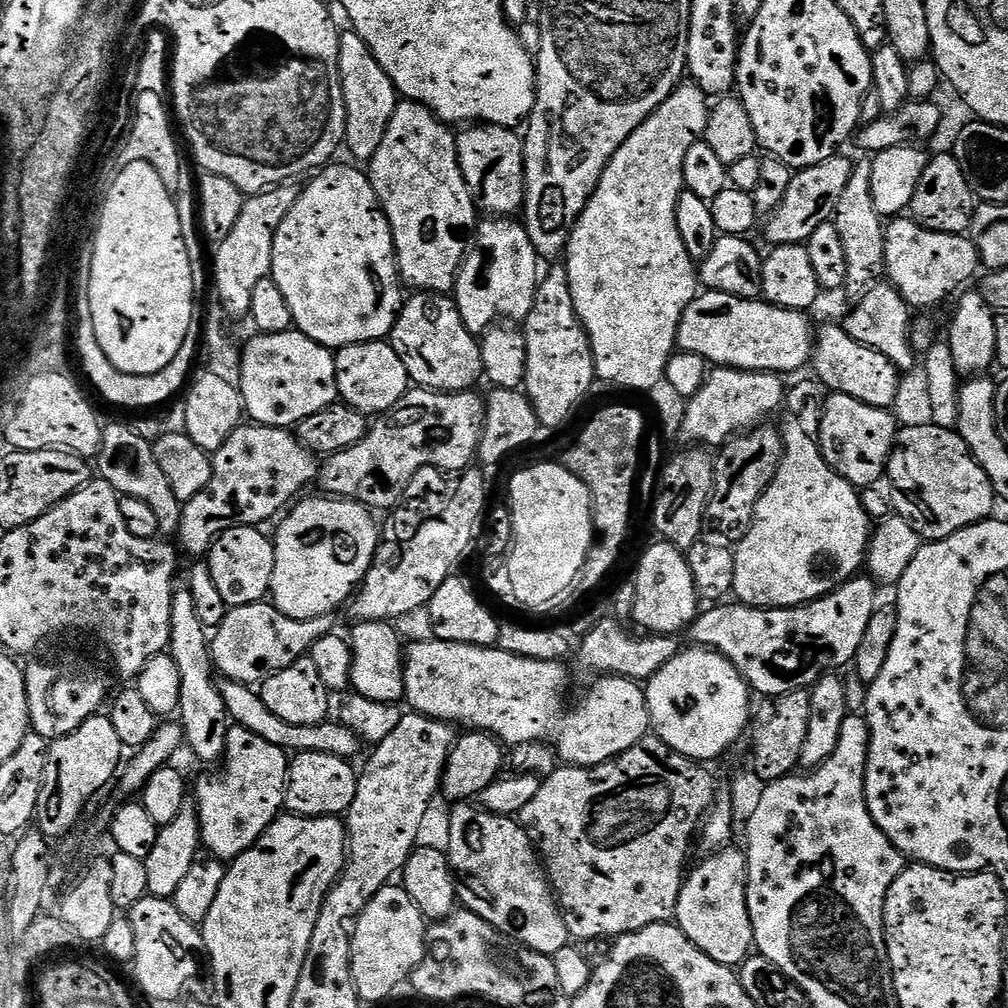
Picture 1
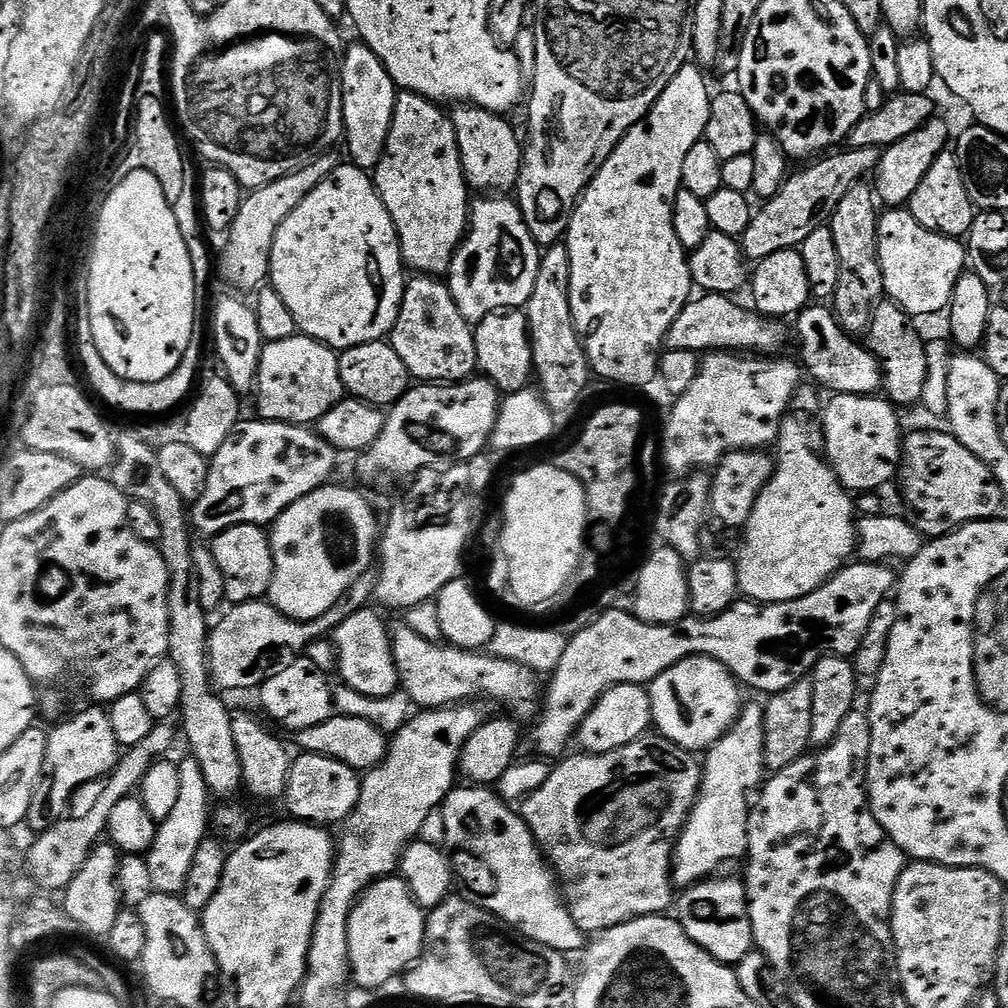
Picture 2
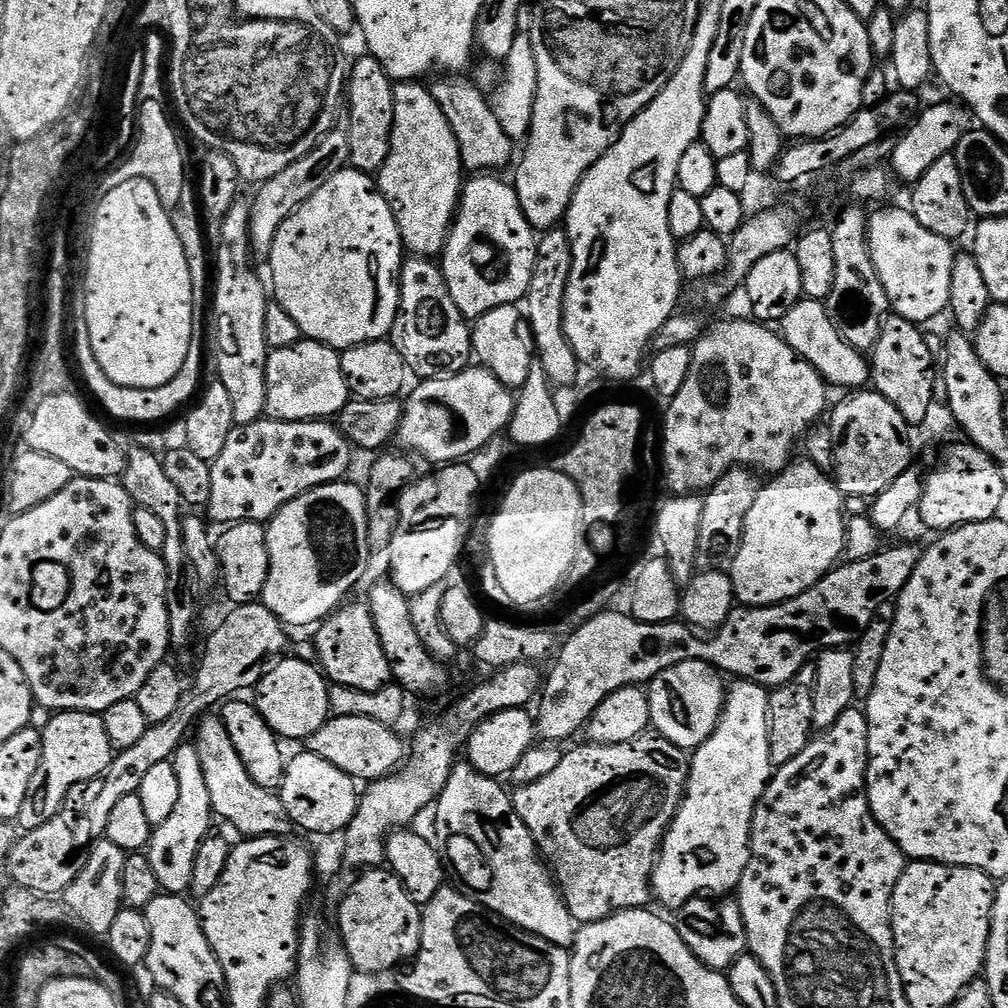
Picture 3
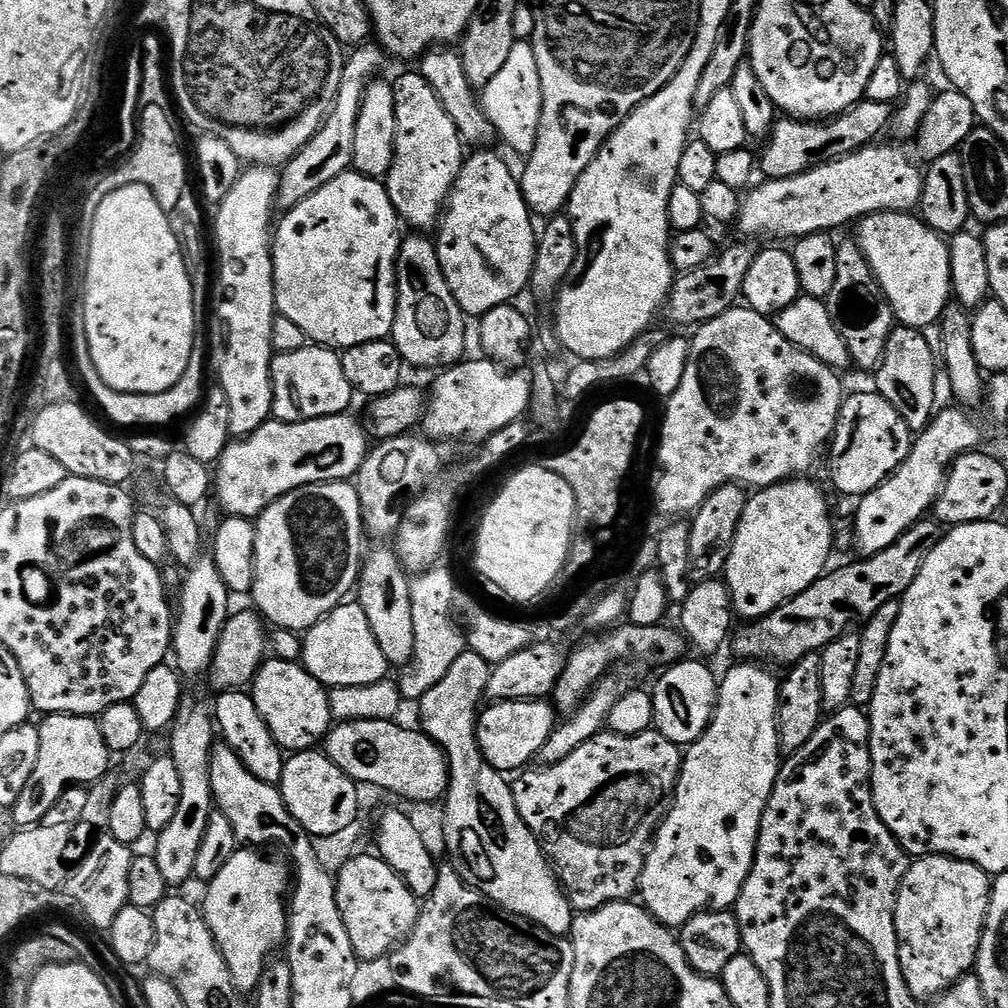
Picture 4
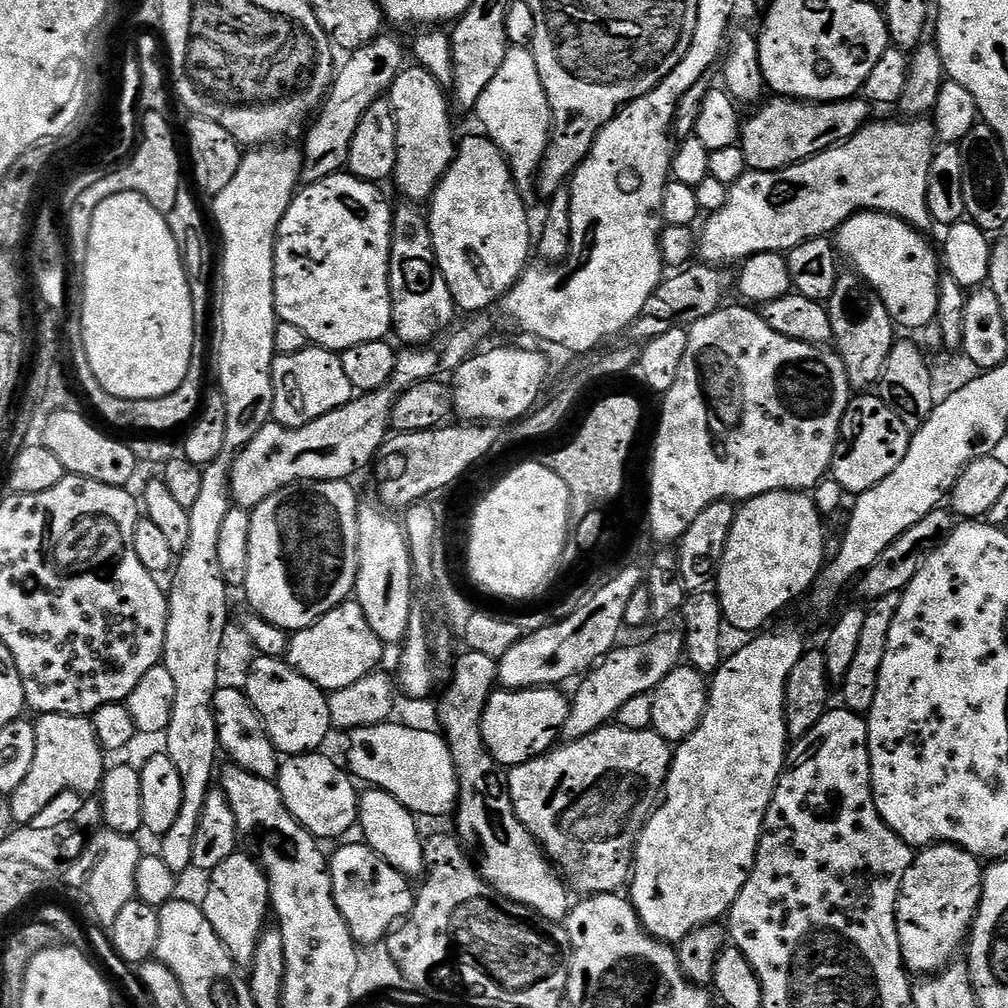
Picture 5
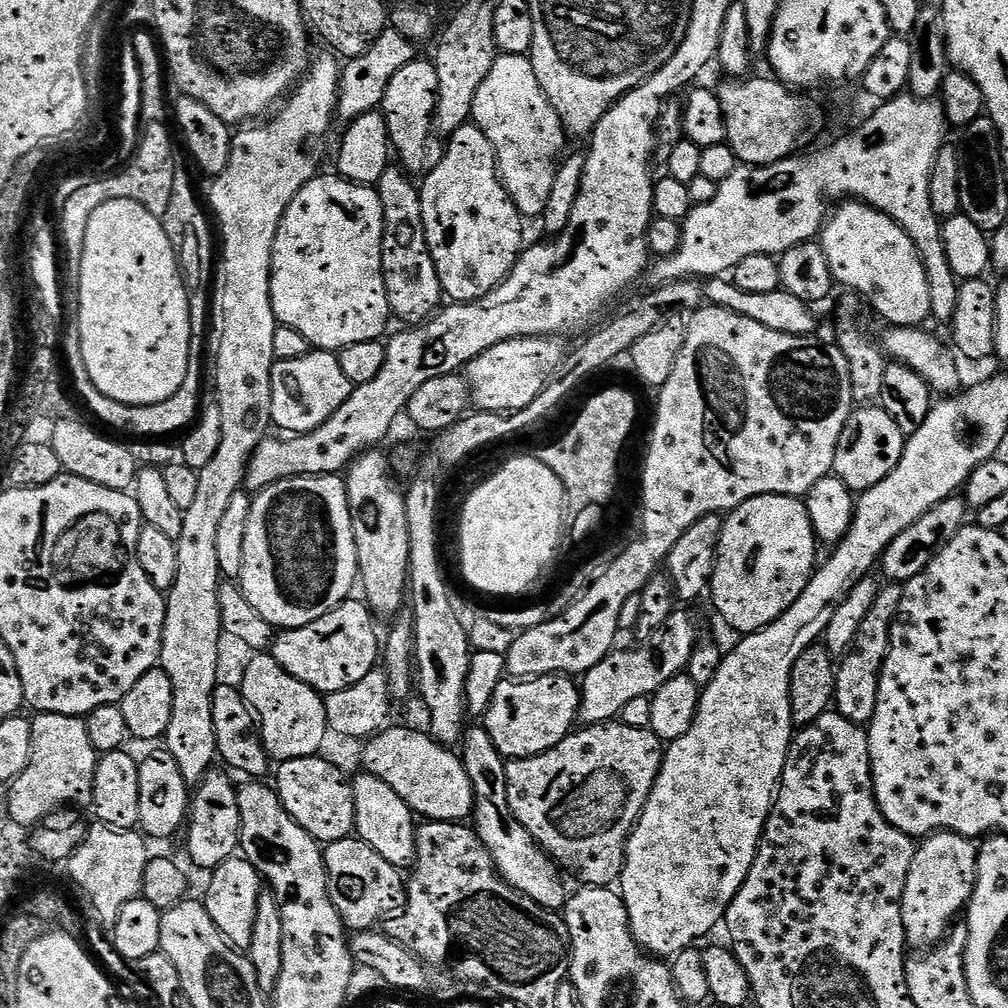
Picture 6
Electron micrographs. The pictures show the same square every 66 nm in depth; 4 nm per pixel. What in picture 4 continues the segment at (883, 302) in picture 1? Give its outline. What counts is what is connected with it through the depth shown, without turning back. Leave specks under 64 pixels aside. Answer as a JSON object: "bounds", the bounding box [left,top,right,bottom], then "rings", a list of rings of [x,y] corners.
{"bounds":[875,327,938,434],"rings":[[[893,327],[890,338],[886,338],[886,350],[880,359],[880,365],[875,368],[875,391],[879,392],[894,410],[906,422],[913,434],[924,431],[932,422],[934,415],[934,378],[938,369],[938,357],[930,352],[929,343],[923,338],[921,329]]]}

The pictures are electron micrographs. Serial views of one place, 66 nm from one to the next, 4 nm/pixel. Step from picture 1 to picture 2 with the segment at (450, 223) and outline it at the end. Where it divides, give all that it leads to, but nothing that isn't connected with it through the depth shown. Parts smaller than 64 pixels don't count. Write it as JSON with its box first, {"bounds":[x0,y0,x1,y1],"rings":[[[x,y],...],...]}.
{"bounds":[374,91,470,277],"rings":[[[401,91],[394,106],[394,122],[386,138],[384,156],[374,170],[374,183],[390,218],[396,227],[400,243],[400,258],[413,273],[421,276],[443,277],[452,264],[454,254],[464,241],[470,215],[470,189],[464,178],[458,138],[451,115],[435,100],[413,92]]]}

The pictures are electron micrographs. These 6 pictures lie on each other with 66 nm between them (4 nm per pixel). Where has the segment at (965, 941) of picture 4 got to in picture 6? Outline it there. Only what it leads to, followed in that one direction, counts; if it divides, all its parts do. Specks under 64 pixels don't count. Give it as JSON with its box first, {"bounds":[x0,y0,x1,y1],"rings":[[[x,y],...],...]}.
{"bounds":[900,832,977,949],"rings":[[[937,832],[917,847],[900,903],[904,935],[907,943],[916,947],[913,949],[931,949],[948,935],[954,924],[952,919],[967,909],[976,889],[977,866],[977,841],[957,832]]]}

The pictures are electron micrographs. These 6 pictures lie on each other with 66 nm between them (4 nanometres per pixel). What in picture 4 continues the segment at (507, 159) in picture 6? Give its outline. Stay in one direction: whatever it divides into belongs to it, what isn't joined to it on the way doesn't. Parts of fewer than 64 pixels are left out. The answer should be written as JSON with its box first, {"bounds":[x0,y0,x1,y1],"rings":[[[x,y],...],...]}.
{"bounds":[478,41,542,158],"rings":[[[516,41],[502,70],[490,78],[478,99],[502,144],[504,140],[505,146],[513,148],[520,158],[527,158],[534,150],[534,142],[538,142],[538,126],[542,122],[542,78],[538,74],[538,58],[534,58],[529,41]]]}

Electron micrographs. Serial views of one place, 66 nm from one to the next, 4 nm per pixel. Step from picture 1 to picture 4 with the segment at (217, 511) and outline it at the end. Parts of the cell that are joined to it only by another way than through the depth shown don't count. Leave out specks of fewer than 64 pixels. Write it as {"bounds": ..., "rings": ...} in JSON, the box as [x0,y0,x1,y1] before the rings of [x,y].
{"bounds":[214,414,370,520],"rings":[[[341,414],[338,416],[323,416],[322,418],[314,418],[306,422],[294,422],[287,424],[281,420],[272,418],[268,423],[263,424],[258,430],[254,430],[248,436],[243,438],[233,439],[226,446],[226,450],[220,455],[220,459],[214,468],[214,496],[215,499],[220,499],[220,504],[225,508],[225,513],[228,516],[240,516],[243,520],[252,520],[255,517],[261,516],[266,510],[266,506],[270,506],[274,502],[278,502],[278,498],[282,498],[286,494],[290,494],[294,490],[298,490],[302,486],[310,486],[311,484],[329,484],[335,480],[351,481],[357,475],[359,468],[362,466],[364,459],[370,451],[370,440],[366,435],[365,429],[356,420],[351,420],[351,415]]]}

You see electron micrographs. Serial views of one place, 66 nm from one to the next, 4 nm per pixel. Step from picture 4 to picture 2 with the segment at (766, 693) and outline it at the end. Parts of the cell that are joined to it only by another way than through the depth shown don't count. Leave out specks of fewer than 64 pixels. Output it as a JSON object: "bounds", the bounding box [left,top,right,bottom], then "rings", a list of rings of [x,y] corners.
{"bounds":[672,703,765,889],"rings":[[[745,703],[728,733],[703,757],[700,794],[672,852],[672,883],[677,889],[691,888],[701,880],[715,877],[723,864],[747,857],[750,797],[761,787],[765,776],[764,709],[759,703]]]}

